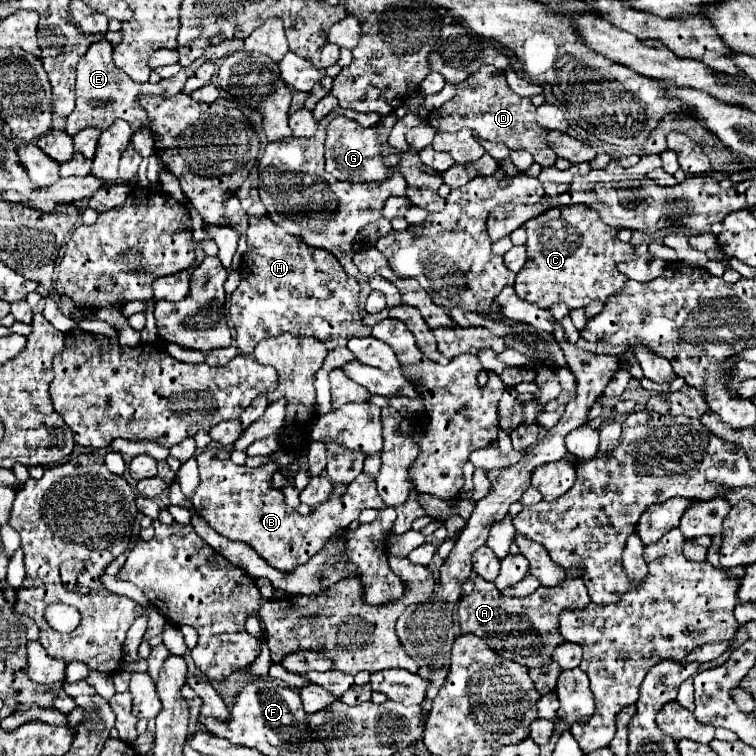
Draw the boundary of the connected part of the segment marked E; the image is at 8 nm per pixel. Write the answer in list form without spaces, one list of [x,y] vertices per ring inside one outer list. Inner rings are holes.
[[[232,39],[225,40],[216,46],[212,46],[206,53],[195,60],[191,65],[185,67],[181,72],[175,76],[162,79],[157,84],[151,82],[133,82],[125,72],[121,72],[113,58],[111,58],[111,50],[113,46],[107,40],[95,42],[89,46],[89,50],[85,52],[85,56],[79,60],[77,64],[77,102],[75,102],[75,110],[65,118],[65,128],[63,132],[69,136],[75,136],[79,130],[85,128],[99,128],[105,130],[107,126],[111,126],[113,120],[123,118],[131,124],[133,130],[141,128],[141,126],[149,126],[149,118],[147,112],[143,110],[143,106],[139,104],[139,96],[141,94],[157,94],[157,96],[174,96],[180,93],[189,76],[191,76],[204,62],[214,62],[217,59],[225,58],[233,52],[241,51],[243,48],[243,40]],[[91,100],[101,100],[103,106],[91,106]]]

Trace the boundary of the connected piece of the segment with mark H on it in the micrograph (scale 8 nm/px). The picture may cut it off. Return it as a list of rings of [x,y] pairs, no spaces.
[[[269,216],[253,220],[247,230],[247,252],[241,258],[241,284],[231,294],[229,318],[237,332],[237,350],[251,356],[257,342],[291,332],[325,342],[327,350],[347,346],[351,338],[371,334],[359,314],[359,282],[343,270],[339,260],[327,252],[307,246],[301,238],[287,234]]]

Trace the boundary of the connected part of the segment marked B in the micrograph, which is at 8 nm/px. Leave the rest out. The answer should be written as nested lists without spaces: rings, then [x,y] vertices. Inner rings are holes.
[[[219,446],[205,448],[197,456],[197,462],[201,484],[193,492],[191,500],[195,512],[221,536],[247,542],[269,566],[285,572],[293,570],[297,564],[307,562],[329,542],[329,538],[357,520],[361,510],[385,506],[385,502],[377,494],[375,480],[361,474],[347,486],[343,498],[331,498],[317,506],[309,516],[301,516],[285,504],[283,492],[279,488],[273,488],[271,476],[277,472],[277,466],[273,462],[259,468],[235,466],[229,458],[229,450]]]

